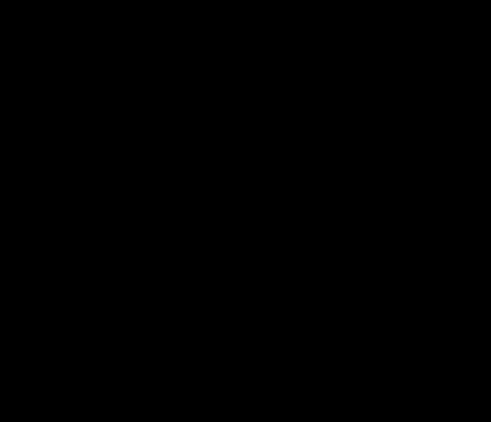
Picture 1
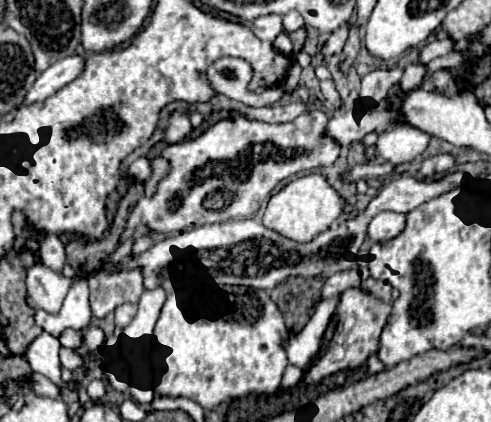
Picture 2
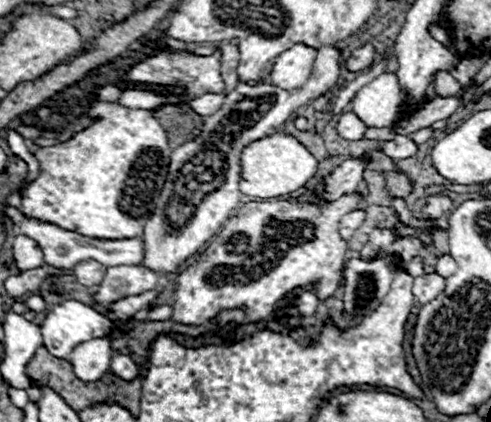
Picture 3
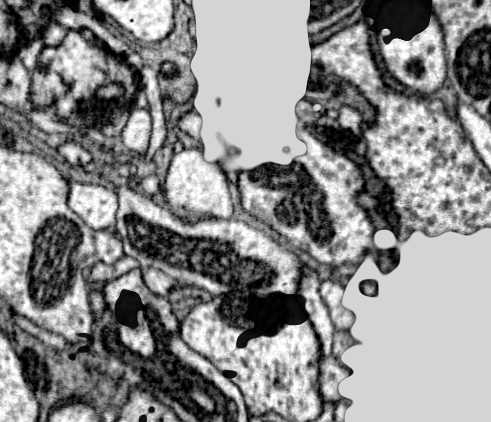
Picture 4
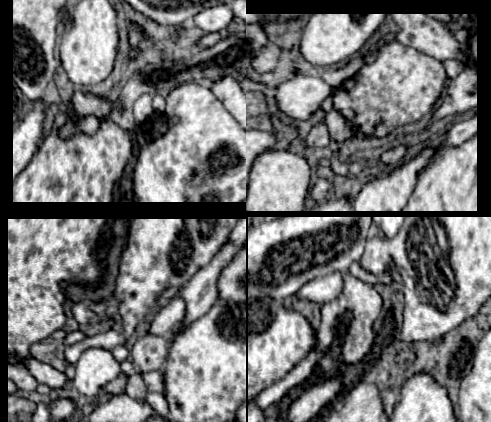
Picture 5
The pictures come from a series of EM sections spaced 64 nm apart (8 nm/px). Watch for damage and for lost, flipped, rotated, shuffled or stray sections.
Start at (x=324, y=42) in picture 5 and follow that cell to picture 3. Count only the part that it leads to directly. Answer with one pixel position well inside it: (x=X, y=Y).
(x=490, y=142)

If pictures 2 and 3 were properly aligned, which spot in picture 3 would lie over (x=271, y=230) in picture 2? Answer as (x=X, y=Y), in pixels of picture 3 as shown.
(x=234, y=178)

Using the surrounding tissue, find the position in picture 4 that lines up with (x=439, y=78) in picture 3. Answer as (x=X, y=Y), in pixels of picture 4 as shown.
(x=66, y=57)

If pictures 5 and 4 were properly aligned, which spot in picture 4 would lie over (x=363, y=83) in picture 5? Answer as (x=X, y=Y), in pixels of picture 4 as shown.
(x=117, y=69)

